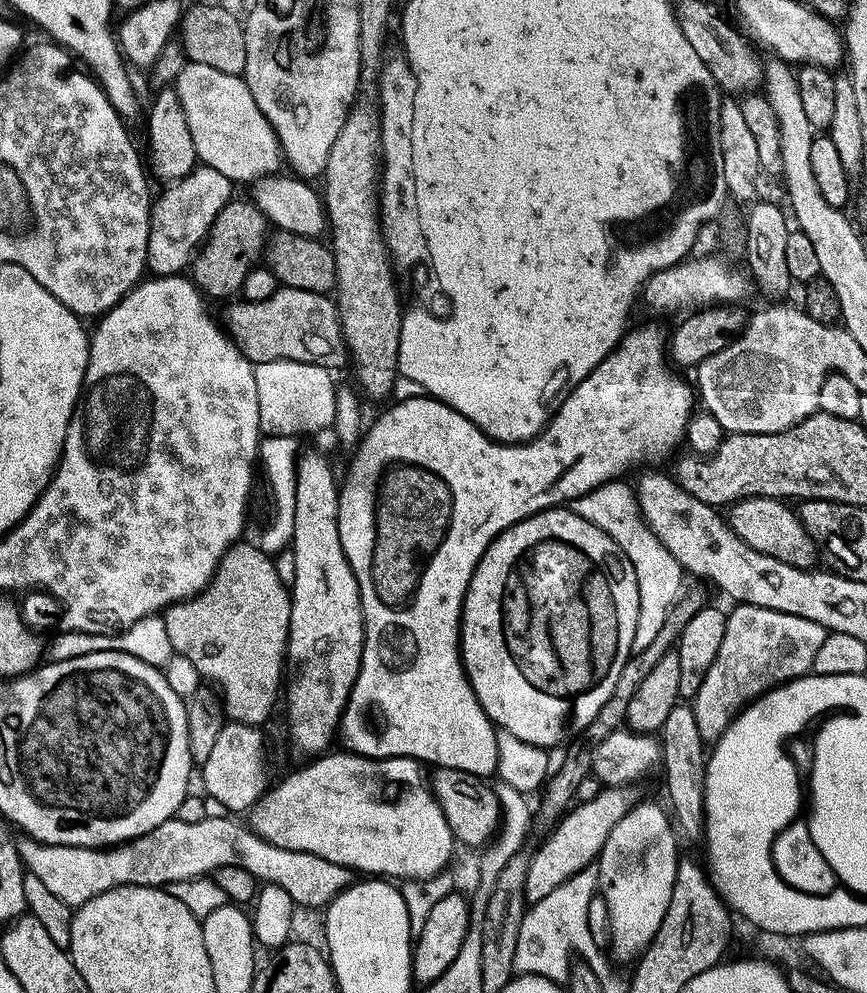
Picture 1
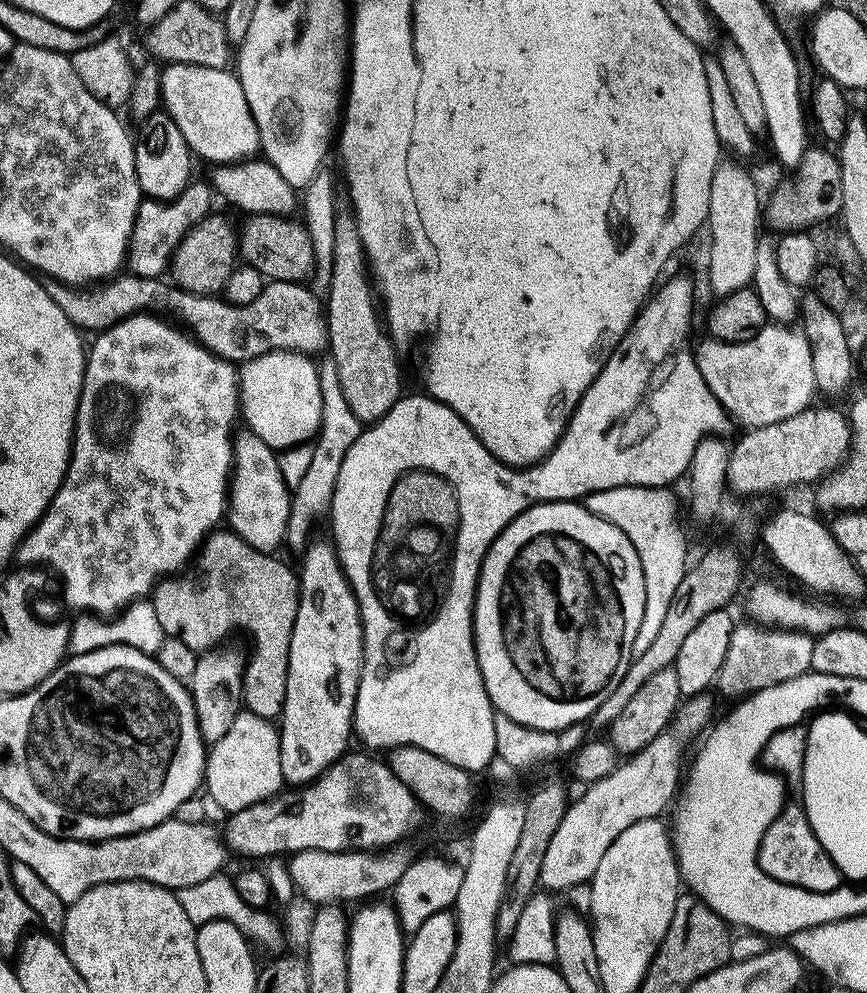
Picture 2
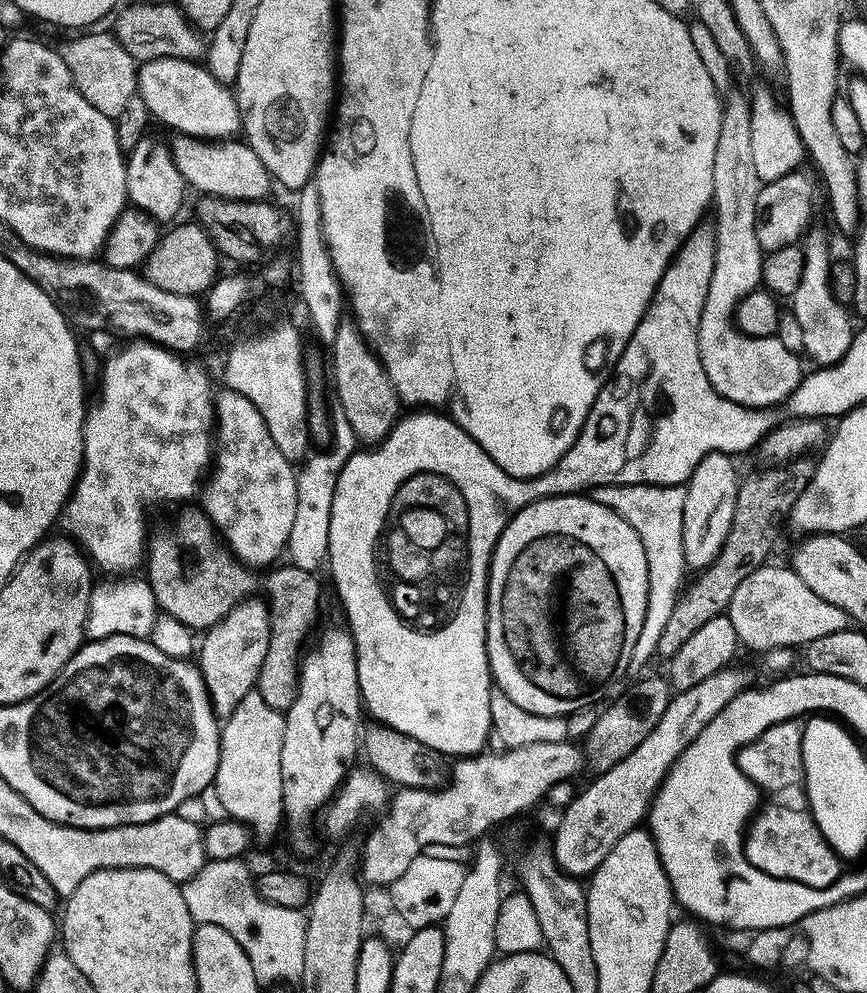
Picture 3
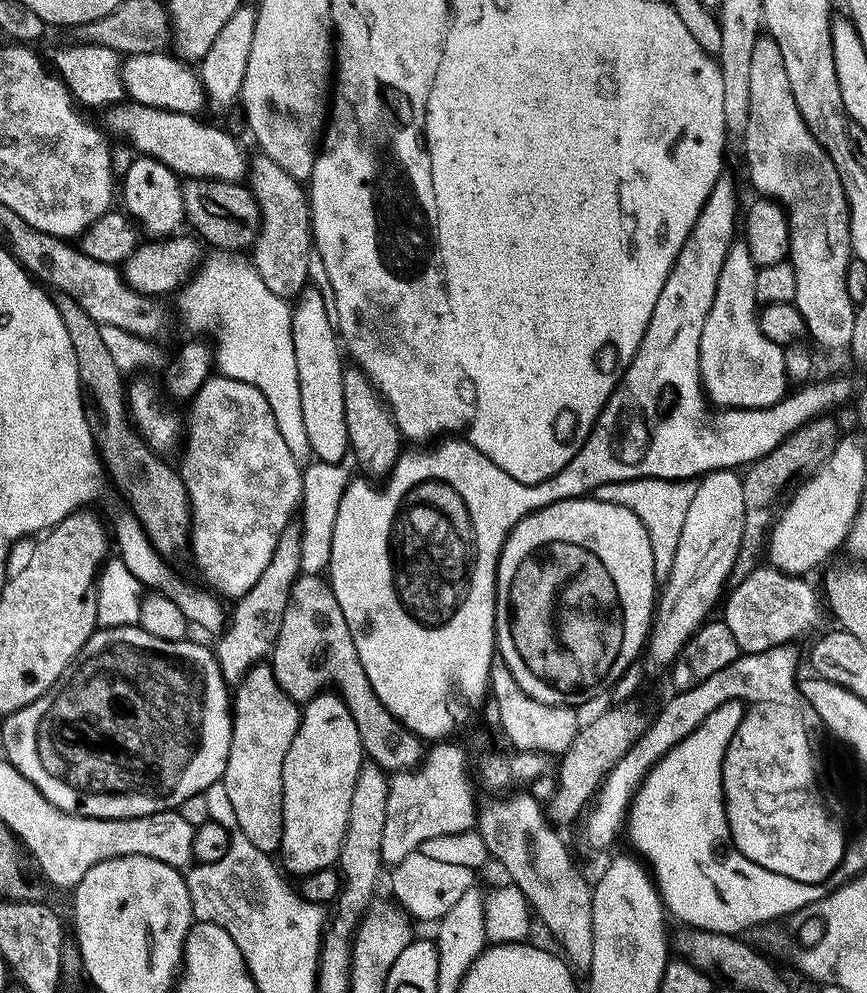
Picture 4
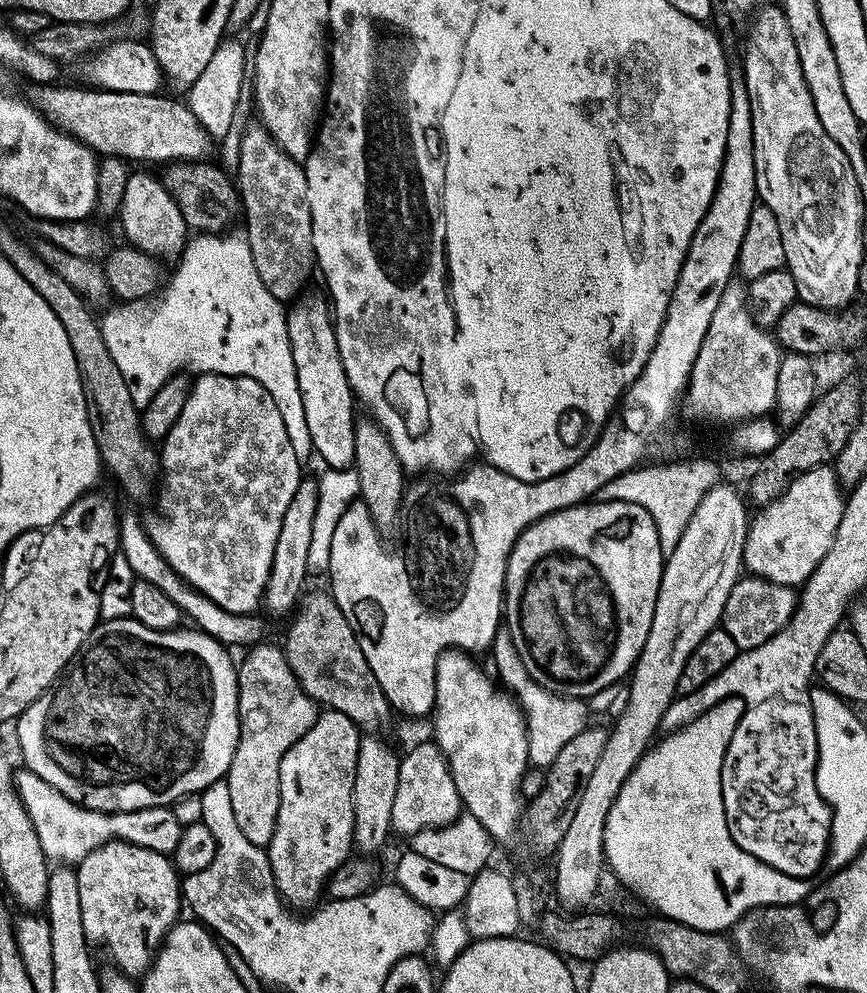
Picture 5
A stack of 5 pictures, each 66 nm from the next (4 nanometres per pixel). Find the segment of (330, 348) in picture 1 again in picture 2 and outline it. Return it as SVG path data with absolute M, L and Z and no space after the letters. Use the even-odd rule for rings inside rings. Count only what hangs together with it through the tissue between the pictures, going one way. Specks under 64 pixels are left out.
M120 274L93 288L75 288L54 282L49 285L48 291L68 320L83 331L101 332L122 322L127 316L169 308L180 315L179 323L199 343L229 362L253 360L271 352L302 352L312 358L315 352L329 351L325 305L321 297L303 283L281 280L265 283L254 302L242 305L229 303L219 295L199 296L185 292L179 286L163 282L160 278L144 279L139 275Z

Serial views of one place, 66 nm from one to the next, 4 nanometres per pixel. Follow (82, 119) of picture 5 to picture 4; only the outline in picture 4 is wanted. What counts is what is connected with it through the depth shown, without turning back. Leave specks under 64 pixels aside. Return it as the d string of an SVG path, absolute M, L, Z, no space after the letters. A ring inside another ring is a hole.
M121 102L109 107L103 116L103 127L113 137L131 144L141 156L153 156L181 178L240 182L249 175L250 160L247 155L244 157L239 142L230 133L200 120L204 118L199 115Z

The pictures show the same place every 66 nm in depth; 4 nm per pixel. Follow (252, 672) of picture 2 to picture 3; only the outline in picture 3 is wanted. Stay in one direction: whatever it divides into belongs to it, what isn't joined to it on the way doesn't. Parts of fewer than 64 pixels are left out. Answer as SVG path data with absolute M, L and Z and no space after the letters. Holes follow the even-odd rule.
M184 506L176 516L176 529L173 532L160 532L146 544L146 579L156 599L156 607L161 613L172 615L188 628L207 630L231 610L241 600L247 600L256 592L256 576L251 567L239 560L227 543L212 527L203 509L198 506ZM291 566L275 568L271 569L273 572L264 584L265 590L268 591L266 603L271 609L272 633L269 649L261 666L258 690L262 698L266 698L268 706L286 710L296 697L298 665L302 660L304 639L307 638L308 631L320 612L320 584L316 581L316 572L307 572Z

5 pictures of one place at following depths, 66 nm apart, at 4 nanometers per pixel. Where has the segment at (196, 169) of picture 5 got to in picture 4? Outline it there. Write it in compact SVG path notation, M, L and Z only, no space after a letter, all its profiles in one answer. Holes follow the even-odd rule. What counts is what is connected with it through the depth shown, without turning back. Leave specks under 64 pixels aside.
M185 179L182 184L182 202L184 218L189 228L205 245L213 244L213 249L221 252L243 253L251 249L260 233L260 207L252 196L251 187L230 180L194 180Z

